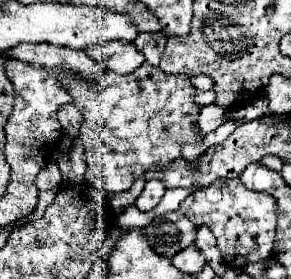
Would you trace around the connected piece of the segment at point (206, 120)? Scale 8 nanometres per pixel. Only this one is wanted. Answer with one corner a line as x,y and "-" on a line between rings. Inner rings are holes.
208,105
208,107
204,107
204,109
198,113
196,125
198,125
198,129
202,131
202,135
204,135
204,133
210,133
210,131
214,131
216,127
220,127
220,125
224,123
224,119
230,117
230,113
232,113
232,111
220,109
218,105

